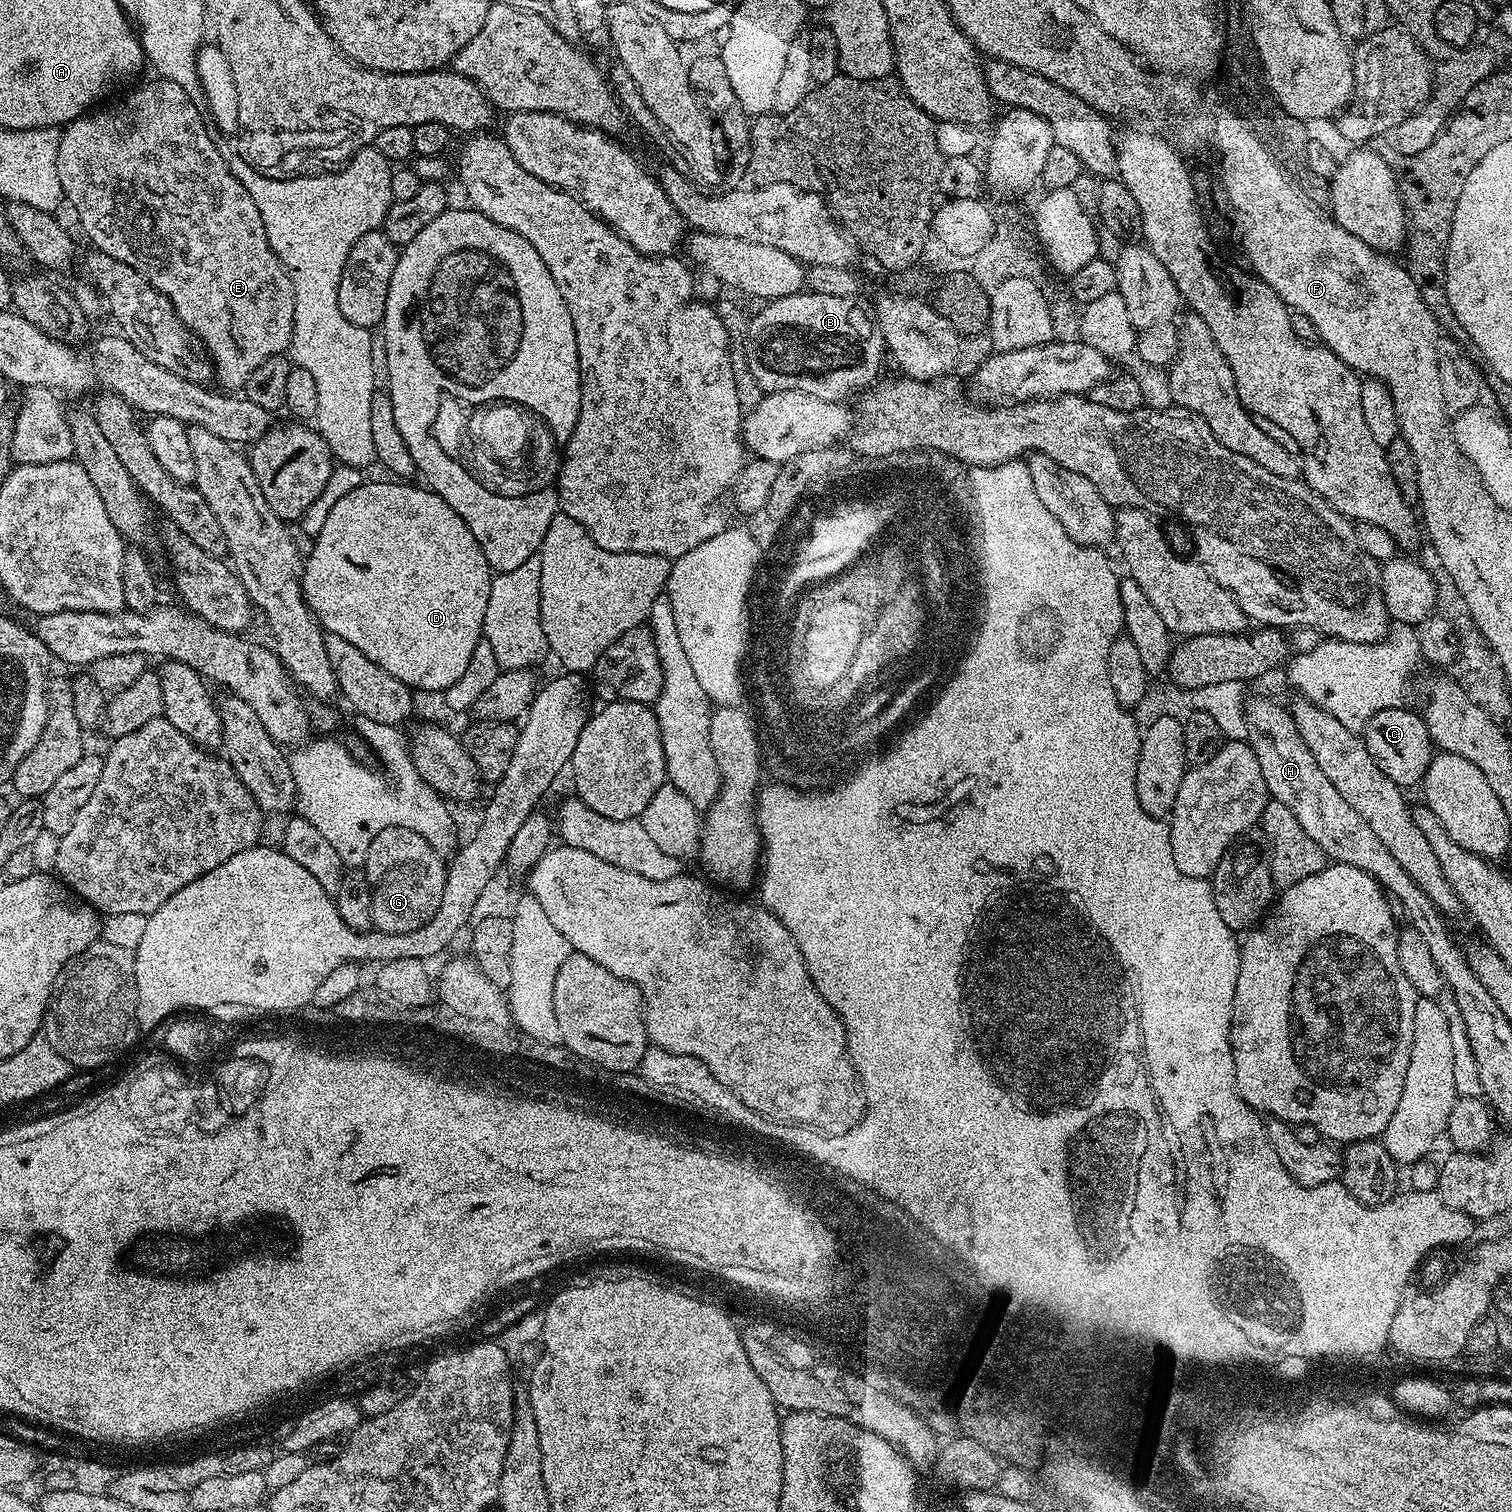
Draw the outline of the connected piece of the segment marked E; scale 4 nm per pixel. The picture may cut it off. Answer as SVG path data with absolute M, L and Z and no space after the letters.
M152 78L149 84L134 89L125 100L118 101L113 108L108 108L105 112L95 112L73 120L60 133L56 166L65 201L69 205L72 203L72 208L80 219L81 230L92 239L93 249L110 254L110 258L118 258L118 262L126 262L126 266L134 266L134 270L138 270L138 274L142 274L142 278L146 278L152 288L157 288L171 302L178 318L192 331L192 335L203 344L204 351L208 353L214 369L215 383L220 383L217 385L224 390L243 389L246 378L250 378L252 371L257 366L262 366L266 358L274 358L289 351L294 330L294 286L266 238L266 226L262 226L262 214L258 214L254 198L250 198L246 186L242 186L242 182L234 178L234 174L228 169L228 163L222 158L222 154L218 154L214 142L210 142L209 125L204 124L206 116L201 105L195 104L190 94L186 94L186 90L178 86L178 82Z

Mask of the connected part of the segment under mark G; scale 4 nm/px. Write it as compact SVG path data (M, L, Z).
M387 828L370 842L364 856L362 871L372 891L372 928L378 932L406 934L426 926L442 902L446 864L441 853L436 852L414 830Z

